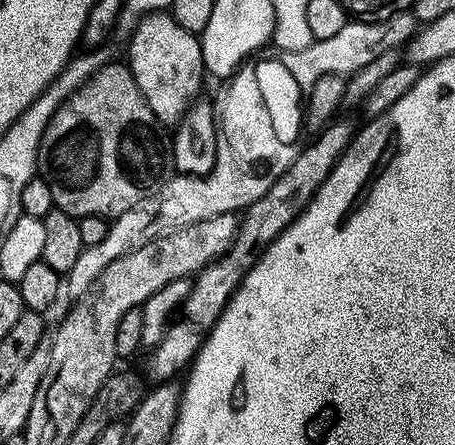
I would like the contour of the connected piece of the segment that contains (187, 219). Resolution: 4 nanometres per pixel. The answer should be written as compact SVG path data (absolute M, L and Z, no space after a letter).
M253 60L246 61L224 86L221 103L218 101L215 106L215 168L203 178L193 174L170 177L150 198L144 198L135 208L127 208L127 212L112 219L103 244L86 246L73 269L66 274L67 296L79 298L87 294L107 264L152 238L160 238L170 230L181 230L199 220L211 220L211 216L243 212L291 168L299 149L293 133L303 126L303 91L295 76L287 72L284 61L261 62L258 66Z

